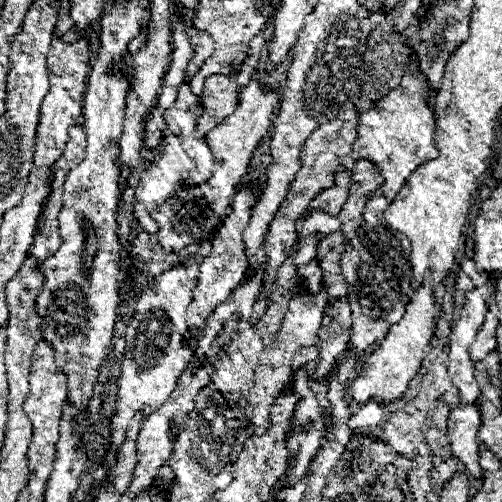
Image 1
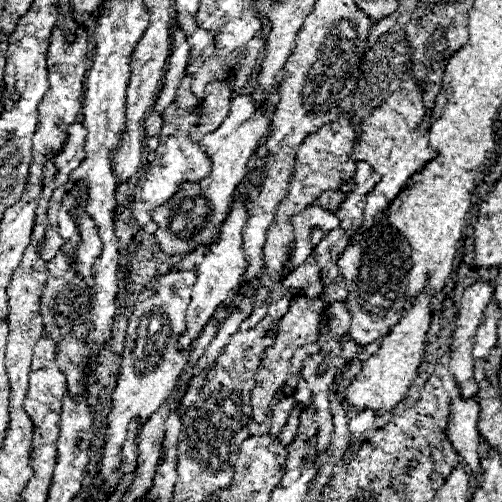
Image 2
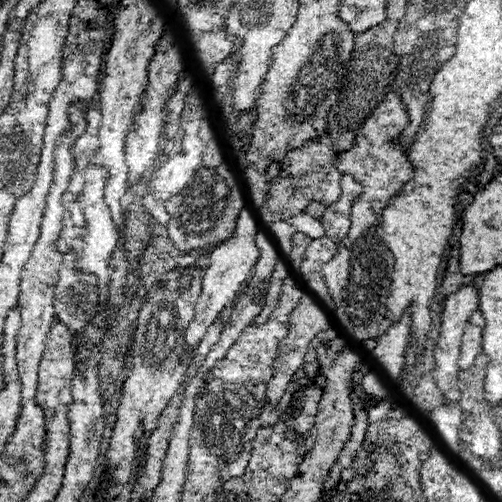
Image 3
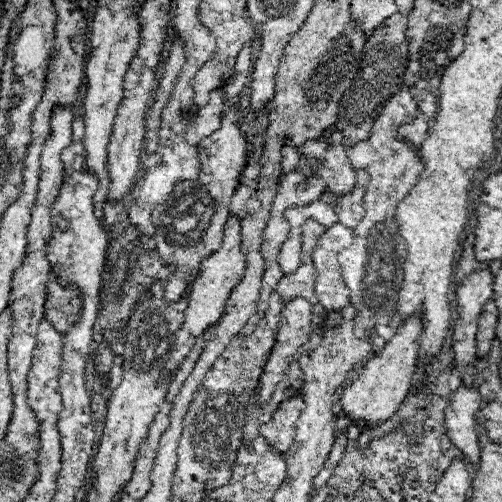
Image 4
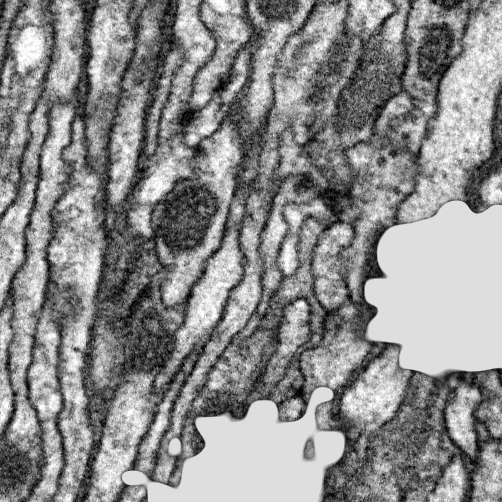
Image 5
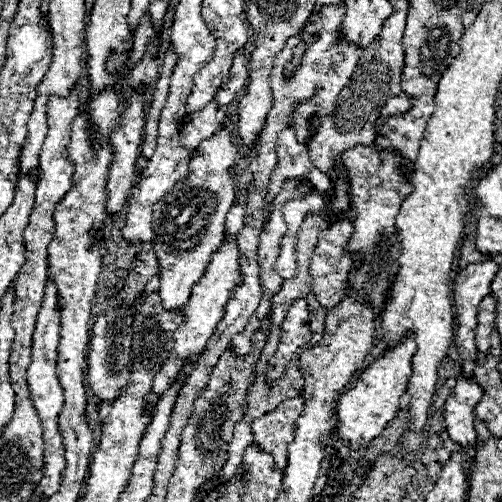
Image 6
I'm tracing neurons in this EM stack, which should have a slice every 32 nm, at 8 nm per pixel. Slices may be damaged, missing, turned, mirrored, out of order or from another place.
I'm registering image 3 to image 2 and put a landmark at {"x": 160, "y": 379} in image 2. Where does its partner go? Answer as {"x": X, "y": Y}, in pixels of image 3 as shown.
{"x": 171, "y": 371}

